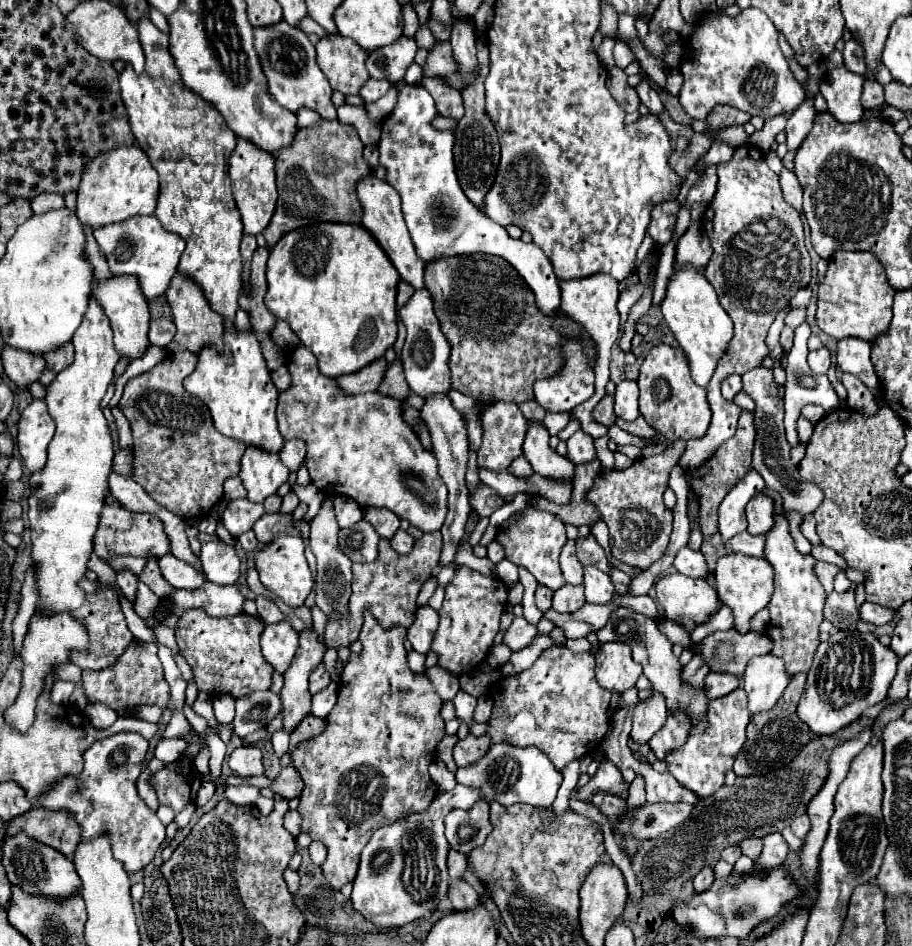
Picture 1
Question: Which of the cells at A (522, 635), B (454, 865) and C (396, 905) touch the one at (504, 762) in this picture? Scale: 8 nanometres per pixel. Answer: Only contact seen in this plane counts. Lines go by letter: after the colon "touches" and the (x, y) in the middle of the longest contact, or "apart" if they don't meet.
A: apart
B: apart
C: touches (475, 787)

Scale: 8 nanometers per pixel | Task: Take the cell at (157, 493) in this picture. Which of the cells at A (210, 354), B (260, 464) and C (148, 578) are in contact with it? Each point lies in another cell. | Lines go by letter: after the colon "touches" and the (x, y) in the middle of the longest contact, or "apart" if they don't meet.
A: touches (207, 406)
B: touches (240, 460)
C: apart

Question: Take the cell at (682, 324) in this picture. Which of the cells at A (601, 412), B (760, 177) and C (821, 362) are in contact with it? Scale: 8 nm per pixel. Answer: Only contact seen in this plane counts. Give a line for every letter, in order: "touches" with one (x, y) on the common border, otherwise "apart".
A: apart
B: touches (726, 314)
C: apart

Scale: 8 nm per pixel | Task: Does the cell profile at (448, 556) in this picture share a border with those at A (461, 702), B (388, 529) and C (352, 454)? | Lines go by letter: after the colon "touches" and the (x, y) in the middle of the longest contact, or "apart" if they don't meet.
A: apart
B: apart
C: touches (445, 485)

